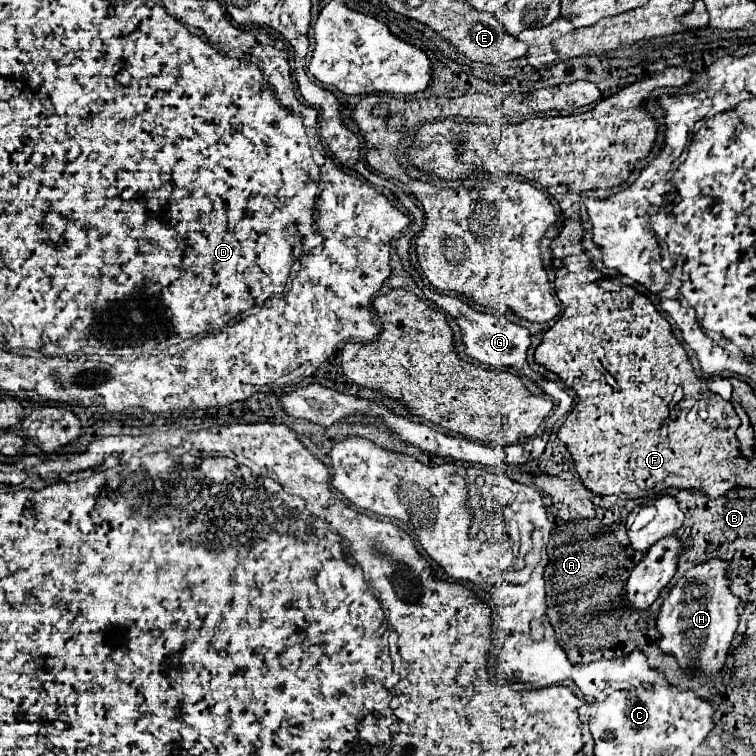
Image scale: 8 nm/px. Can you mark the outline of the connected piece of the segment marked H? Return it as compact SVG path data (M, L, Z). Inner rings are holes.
M711 559L709 563L695 565L683 579L669 591L663 601L655 629L661 635L657 647L665 655L673 655L685 675L701 675L705 681L721 673L731 639L737 629L737 605L741 601L729 591L725 561Z

